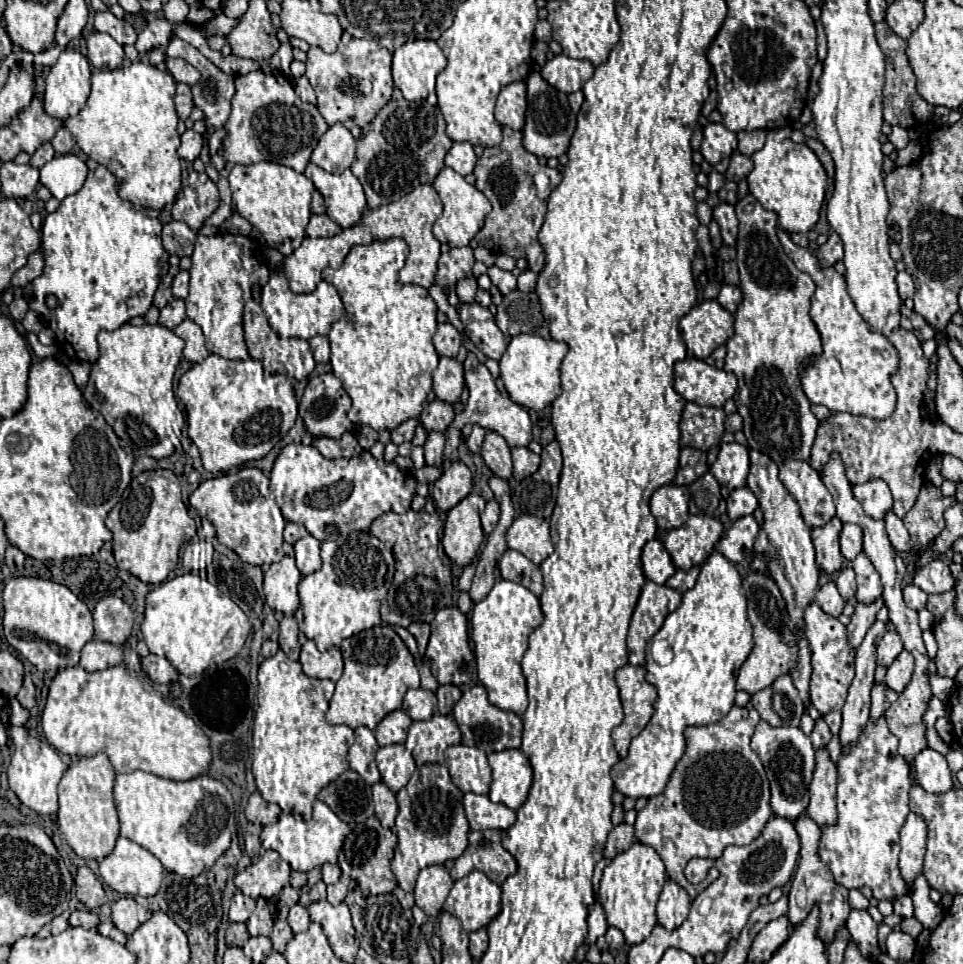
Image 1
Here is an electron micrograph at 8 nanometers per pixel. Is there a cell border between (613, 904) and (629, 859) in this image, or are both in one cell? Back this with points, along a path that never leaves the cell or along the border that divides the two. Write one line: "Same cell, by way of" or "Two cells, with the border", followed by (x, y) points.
Same cell, by way of (617, 903), (619, 891), (627, 885)

